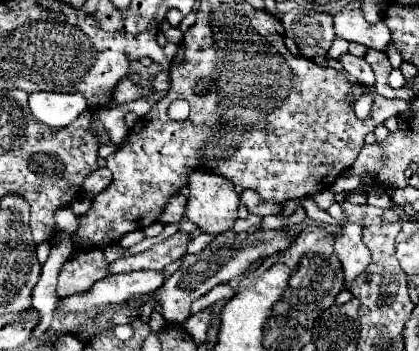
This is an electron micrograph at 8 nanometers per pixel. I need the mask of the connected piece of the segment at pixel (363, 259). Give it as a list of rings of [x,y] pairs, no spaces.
[[[344,222],[342,234],[336,238],[334,250],[342,262],[345,282],[349,286],[352,280],[362,274],[370,264],[370,252],[362,242],[362,224]]]

